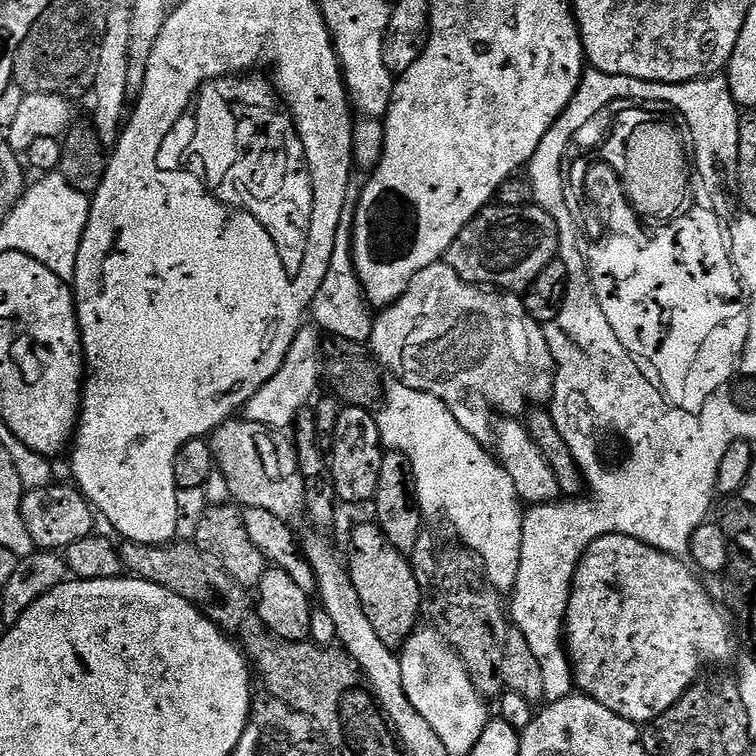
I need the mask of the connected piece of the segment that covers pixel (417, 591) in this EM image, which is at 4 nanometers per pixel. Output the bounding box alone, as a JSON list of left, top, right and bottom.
[346,524,422,650]

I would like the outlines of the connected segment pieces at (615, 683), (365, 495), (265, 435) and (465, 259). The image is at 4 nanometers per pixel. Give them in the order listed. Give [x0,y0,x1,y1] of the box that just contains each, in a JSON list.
[[566,532,734,726],[330,407,385,504],[210,418,305,522],[446,206,560,293]]

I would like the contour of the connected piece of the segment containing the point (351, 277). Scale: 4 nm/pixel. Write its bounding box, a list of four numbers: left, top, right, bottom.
[310,183,374,345]

